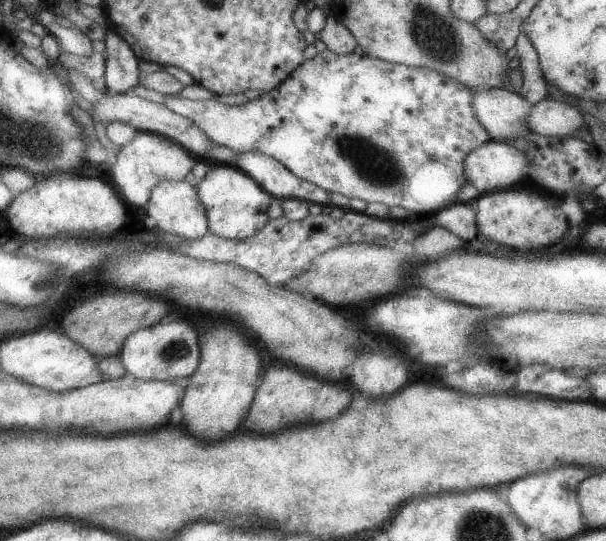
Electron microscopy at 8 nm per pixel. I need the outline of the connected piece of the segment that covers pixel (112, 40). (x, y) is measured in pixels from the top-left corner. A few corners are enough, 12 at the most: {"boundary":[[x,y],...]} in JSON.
{"boundary":[[105,33],[101,89],[125,94],[138,85],[137,57],[117,33]]}

